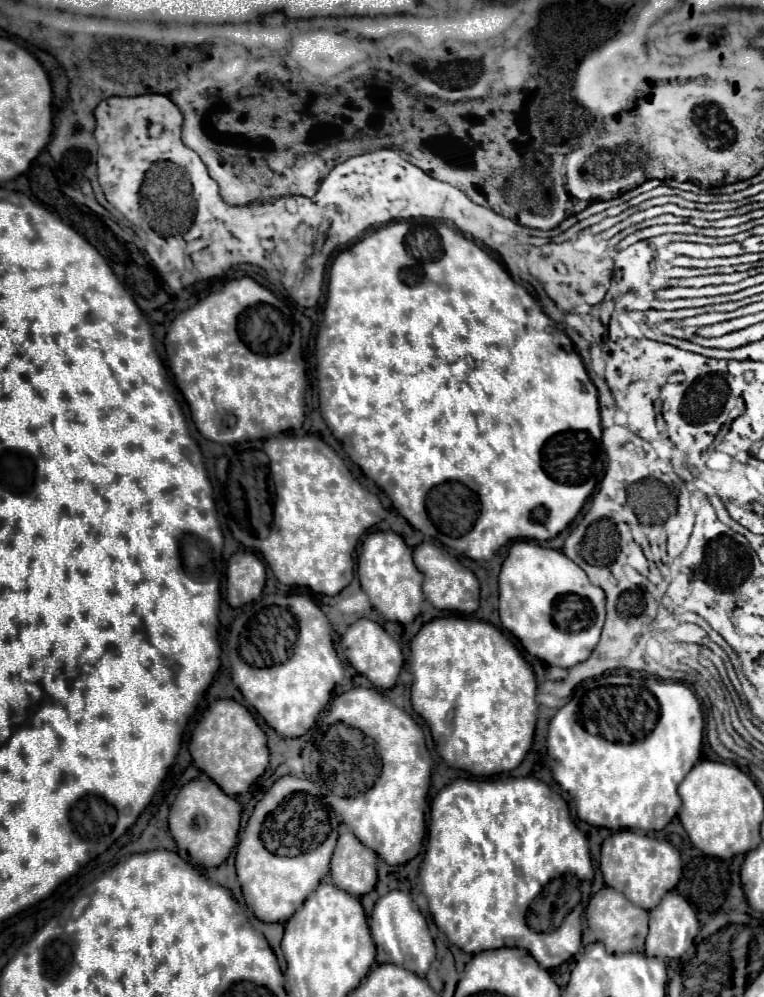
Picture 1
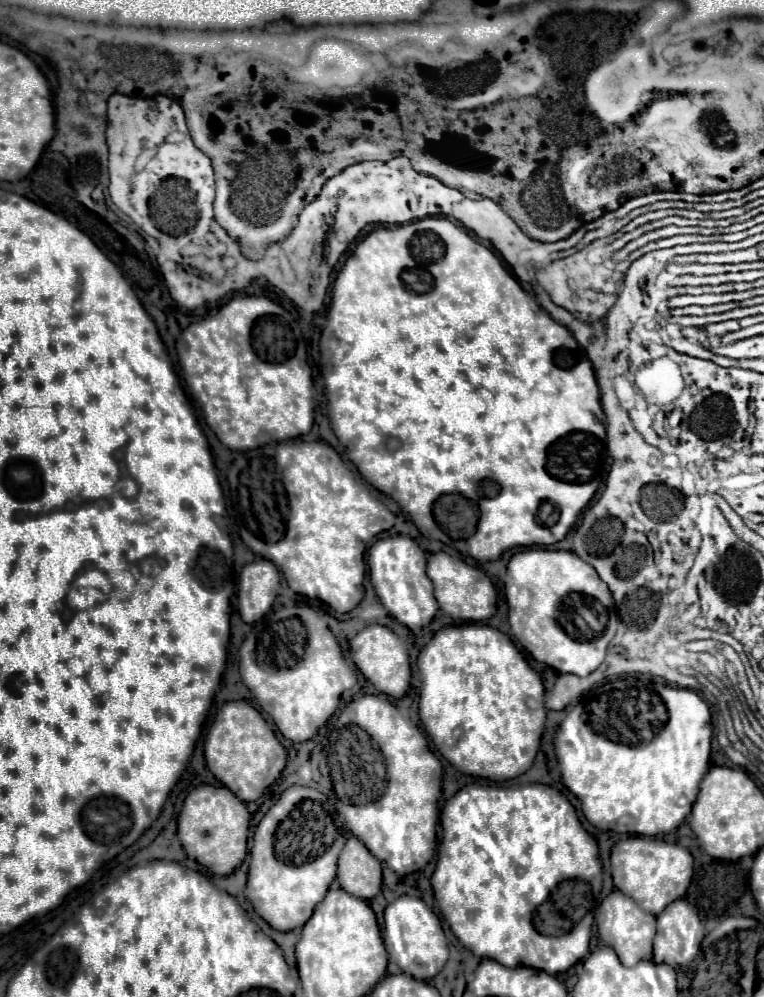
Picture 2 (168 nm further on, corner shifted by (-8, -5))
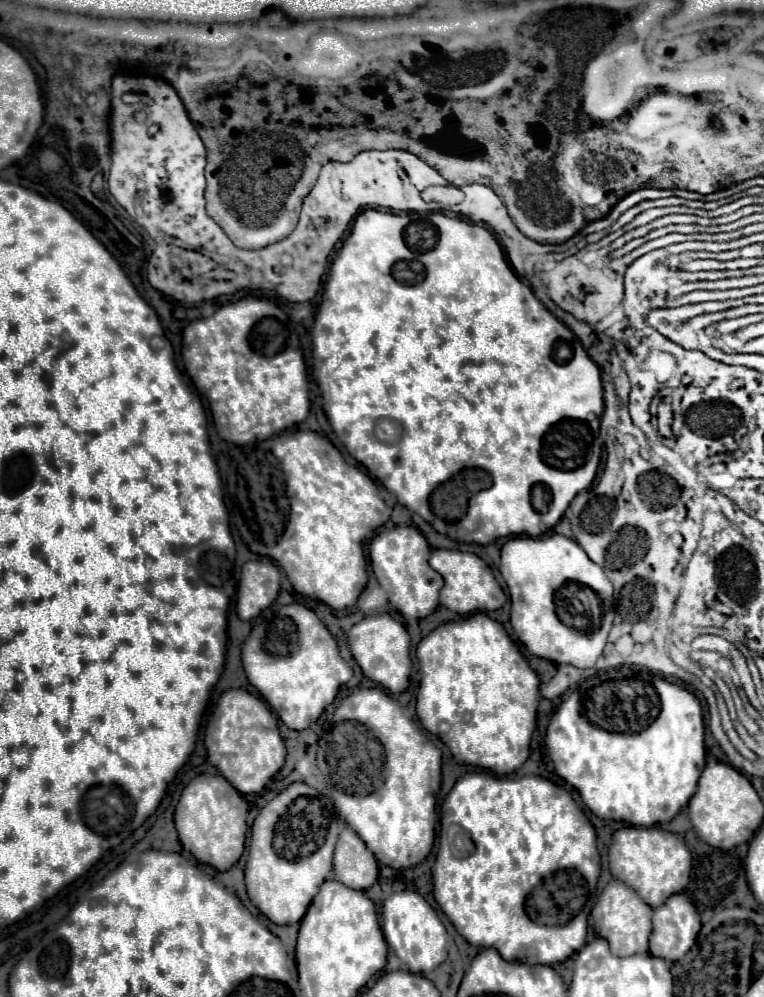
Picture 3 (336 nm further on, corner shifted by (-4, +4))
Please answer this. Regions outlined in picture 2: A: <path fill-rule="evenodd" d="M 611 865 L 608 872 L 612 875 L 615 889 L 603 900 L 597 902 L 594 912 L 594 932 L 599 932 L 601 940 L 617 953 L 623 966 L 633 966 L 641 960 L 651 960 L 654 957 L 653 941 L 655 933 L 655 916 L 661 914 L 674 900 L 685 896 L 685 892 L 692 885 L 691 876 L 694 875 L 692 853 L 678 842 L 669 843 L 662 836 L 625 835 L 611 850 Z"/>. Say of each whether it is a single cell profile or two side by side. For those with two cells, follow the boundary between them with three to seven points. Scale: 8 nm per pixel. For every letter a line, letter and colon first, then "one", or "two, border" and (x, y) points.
A: two, border (615, 888), (628, 895), (640, 907), (654, 916)

